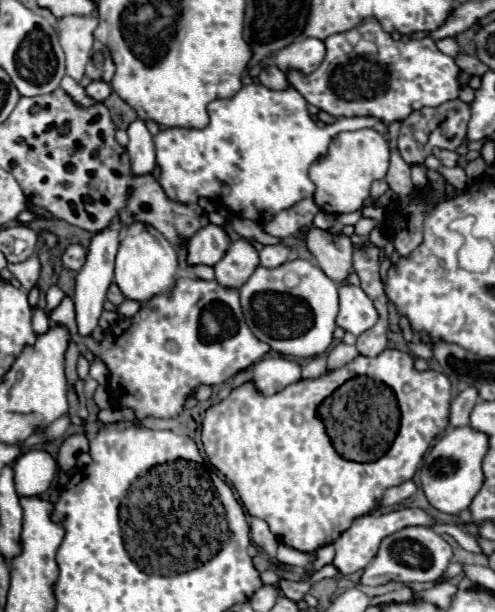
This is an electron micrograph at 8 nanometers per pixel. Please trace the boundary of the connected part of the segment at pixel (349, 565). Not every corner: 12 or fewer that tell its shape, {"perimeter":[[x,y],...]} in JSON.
{"perimeter":[[416,507],[358,517],[336,539],[332,565],[364,569],[380,541],[410,525],[436,525]]}

